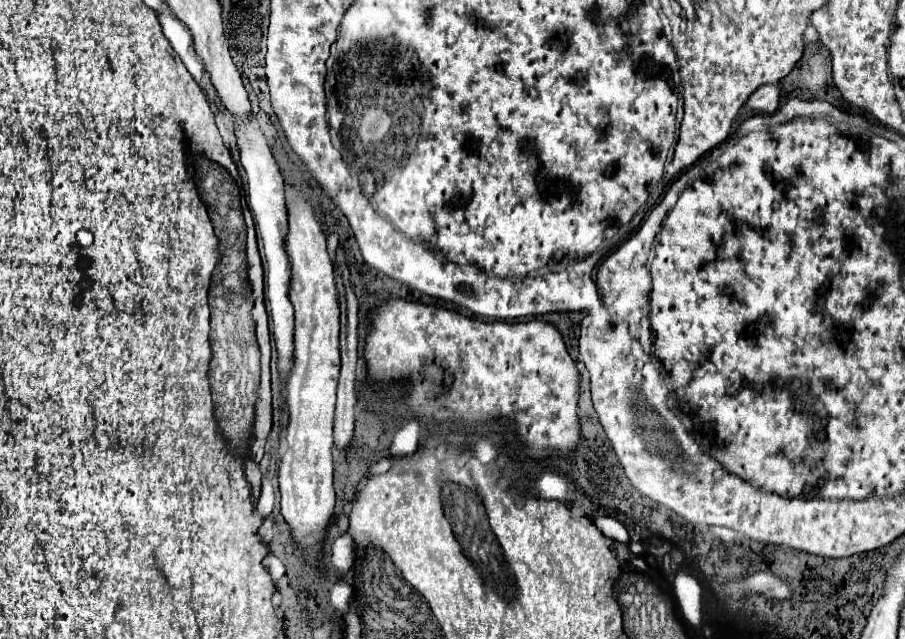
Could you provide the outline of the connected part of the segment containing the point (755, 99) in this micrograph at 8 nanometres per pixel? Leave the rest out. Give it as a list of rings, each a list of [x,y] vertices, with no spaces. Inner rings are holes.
[[[763,85],[759,87],[745,103],[749,109],[757,113],[773,113],[779,105],[779,85]]]

